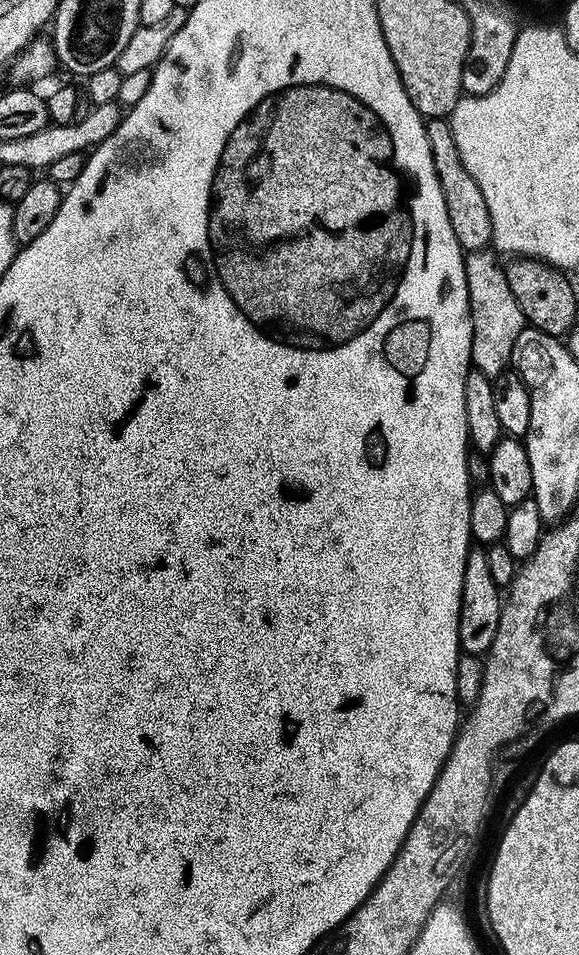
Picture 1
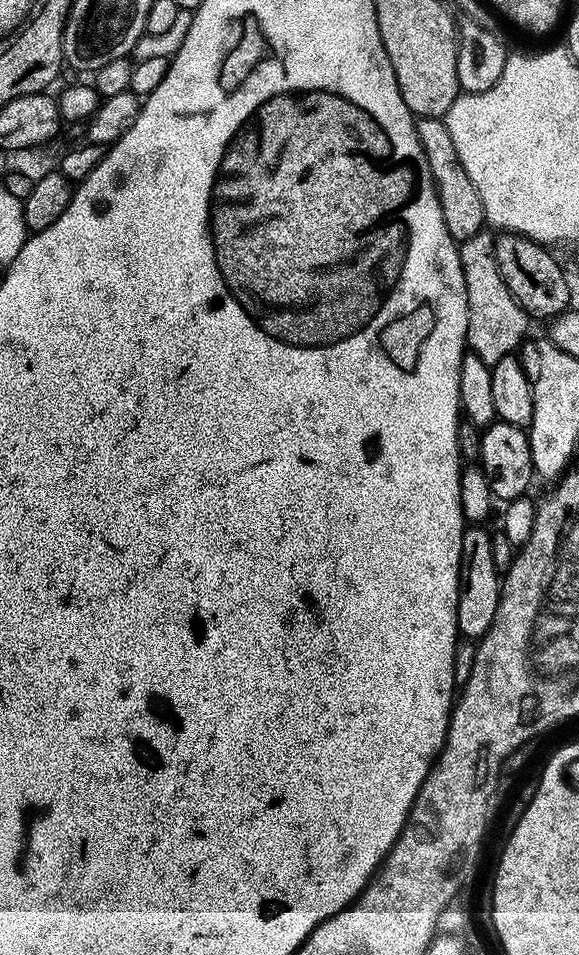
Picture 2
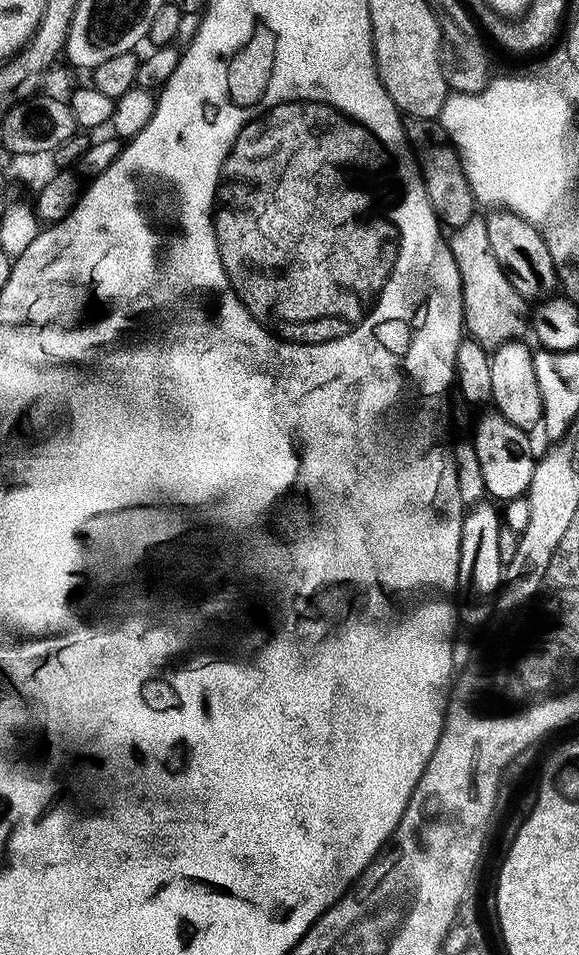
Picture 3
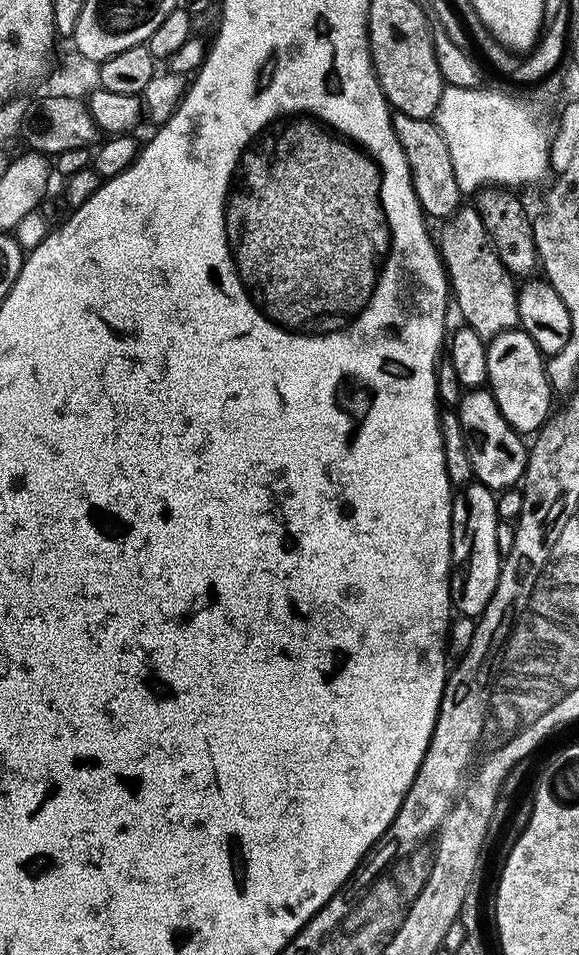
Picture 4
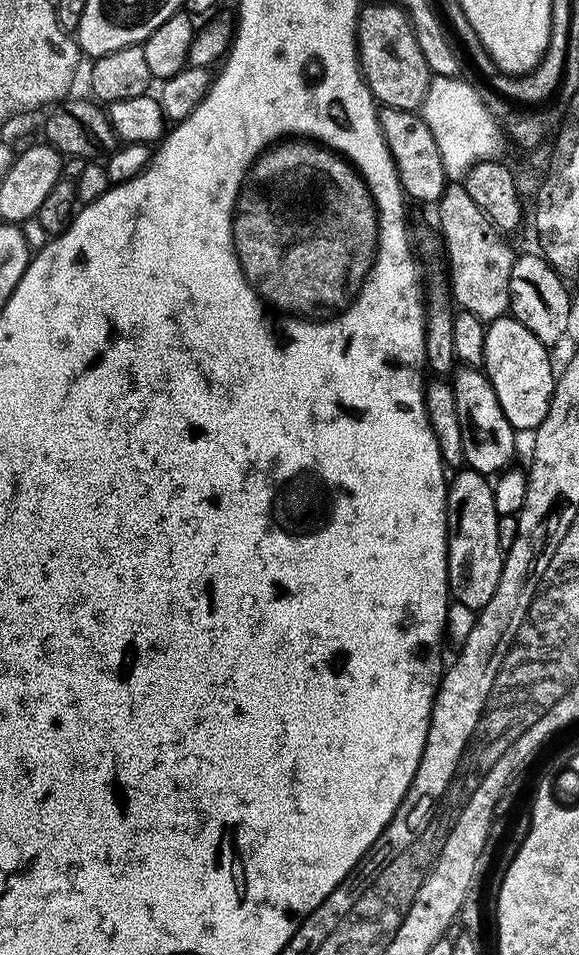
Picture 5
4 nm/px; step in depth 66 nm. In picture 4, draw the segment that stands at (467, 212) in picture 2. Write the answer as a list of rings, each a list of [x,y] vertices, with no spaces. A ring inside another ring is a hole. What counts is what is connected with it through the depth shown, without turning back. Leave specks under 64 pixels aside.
[[[396,112],[392,118],[392,129],[406,154],[406,162],[412,171],[412,184],[416,187],[416,197],[421,208],[429,217],[447,218],[461,207],[462,189],[456,181],[454,162],[450,162],[450,150],[446,150],[446,140],[431,119],[410,118],[410,114]]]

